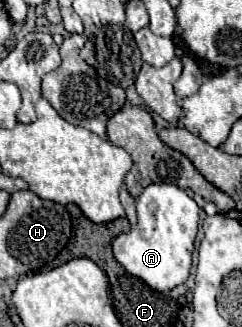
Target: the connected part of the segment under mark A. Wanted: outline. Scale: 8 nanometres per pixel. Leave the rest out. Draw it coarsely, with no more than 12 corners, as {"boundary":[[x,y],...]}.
{"boundary":[[177,185],[137,197],[115,259],[155,291],[189,277],[197,203]]}

